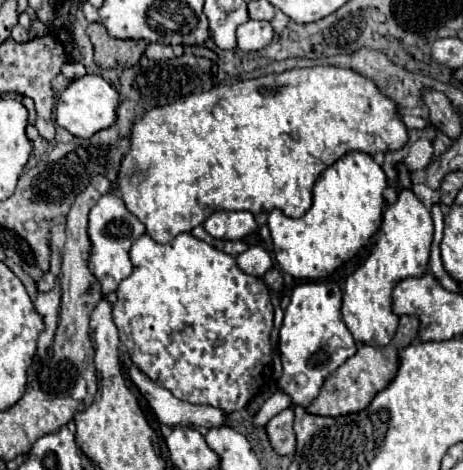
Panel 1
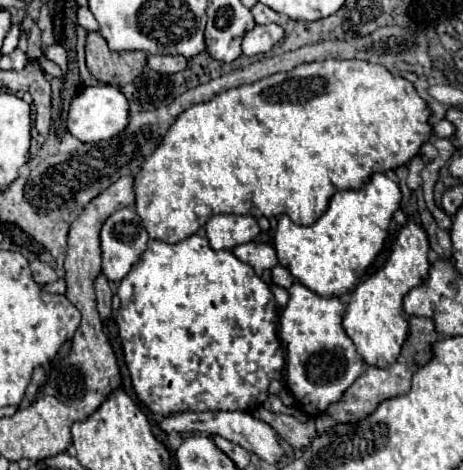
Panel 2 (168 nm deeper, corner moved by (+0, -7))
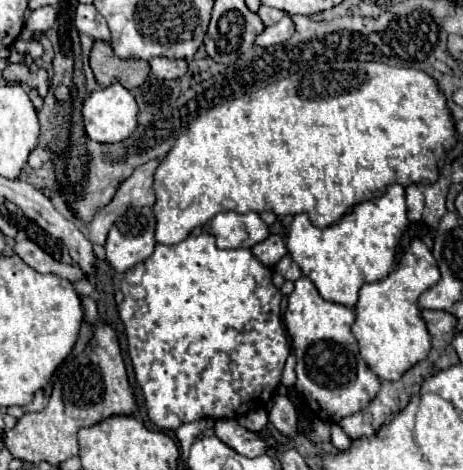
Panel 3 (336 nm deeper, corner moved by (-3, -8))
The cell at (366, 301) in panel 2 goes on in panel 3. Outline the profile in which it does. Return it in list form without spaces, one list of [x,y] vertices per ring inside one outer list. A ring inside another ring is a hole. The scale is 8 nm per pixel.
[[[414,238],[402,254],[396,270],[384,280],[364,284],[354,306],[356,320],[352,334],[358,340],[360,356],[380,380],[398,380],[410,366],[424,360],[430,352],[430,334],[420,316],[418,296],[440,280],[440,272],[432,252],[420,238]]]

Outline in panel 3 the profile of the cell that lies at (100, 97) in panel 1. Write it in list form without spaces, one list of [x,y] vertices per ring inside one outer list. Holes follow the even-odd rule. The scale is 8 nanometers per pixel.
[[[112,84],[92,92],[82,106],[84,130],[96,142],[120,142],[136,130],[138,106],[134,96],[122,86]]]

